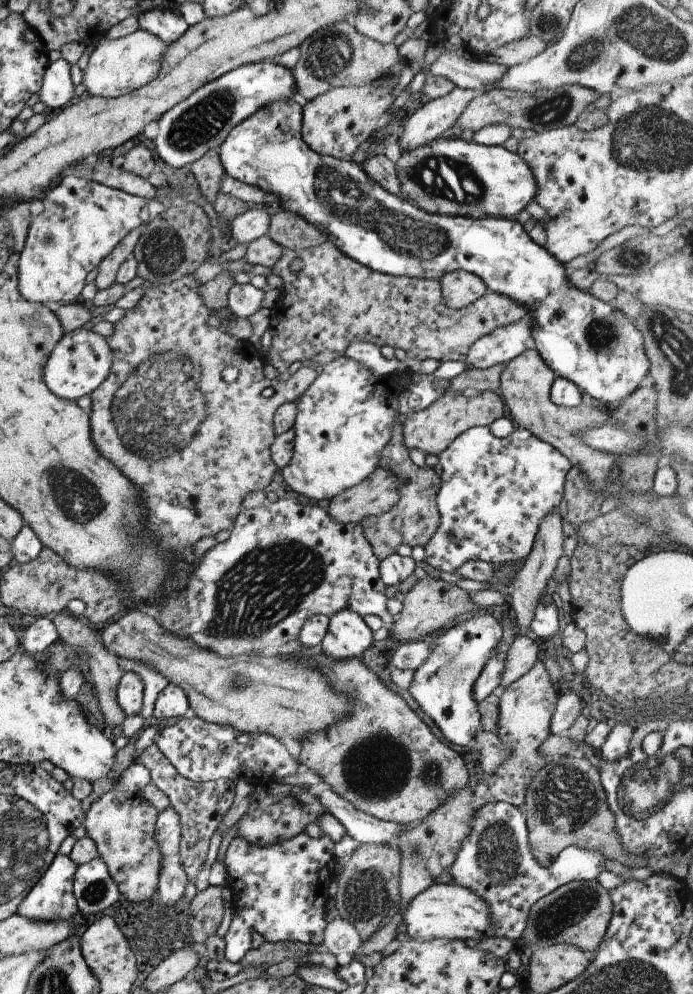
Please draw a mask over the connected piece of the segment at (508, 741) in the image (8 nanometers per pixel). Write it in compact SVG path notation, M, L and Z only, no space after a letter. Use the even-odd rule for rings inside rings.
M541 658L528 672L500 691L496 733L511 753L492 774L485 775L483 782L488 785L491 799L518 807L525 803L531 782L548 760L548 756L543 756L538 750L551 734L551 718L562 692L557 693Z

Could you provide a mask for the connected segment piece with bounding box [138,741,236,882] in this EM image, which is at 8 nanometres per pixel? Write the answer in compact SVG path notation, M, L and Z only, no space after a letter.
M156 741L139 754L138 761L150 771L151 782L166 794L170 805L179 814L179 821L181 822L179 842L181 864L184 867L187 879L195 882L199 877L205 876L202 872L202 864L206 862L210 838L212 838L213 832L219 828L224 815L232 806L236 782L230 779L216 779L215 781L197 783L184 778L158 748Z

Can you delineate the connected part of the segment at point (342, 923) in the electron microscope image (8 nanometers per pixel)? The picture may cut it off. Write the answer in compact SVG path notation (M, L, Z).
M338 916L327 924L322 948L334 956L354 955L359 950L362 940L358 929L345 918Z

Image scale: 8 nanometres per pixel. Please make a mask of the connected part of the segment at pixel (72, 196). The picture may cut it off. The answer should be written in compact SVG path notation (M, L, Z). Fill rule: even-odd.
M66 171L53 188L47 190L42 198L44 211L32 219L25 247L20 253L18 284L20 294L33 303L80 301L86 275L97 268L119 242L132 230L142 228L149 222L148 199L115 189L92 179L79 177L72 171Z

